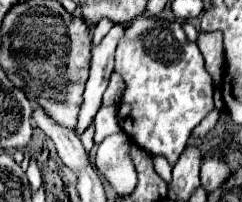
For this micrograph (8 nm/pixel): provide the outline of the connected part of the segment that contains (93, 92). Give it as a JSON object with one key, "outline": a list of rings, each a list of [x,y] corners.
{"outline":[[[114,24],[114,28],[104,36],[104,40],[92,50],[92,66],[90,66],[90,78],[86,82],[86,92],[84,92],[84,102],[82,110],[78,116],[78,126],[76,134],[82,134],[84,128],[90,124],[94,114],[100,108],[102,94],[108,86],[108,78],[112,74],[112,54],[116,52],[116,46],[120,42],[120,34],[124,34],[122,24]]]}

